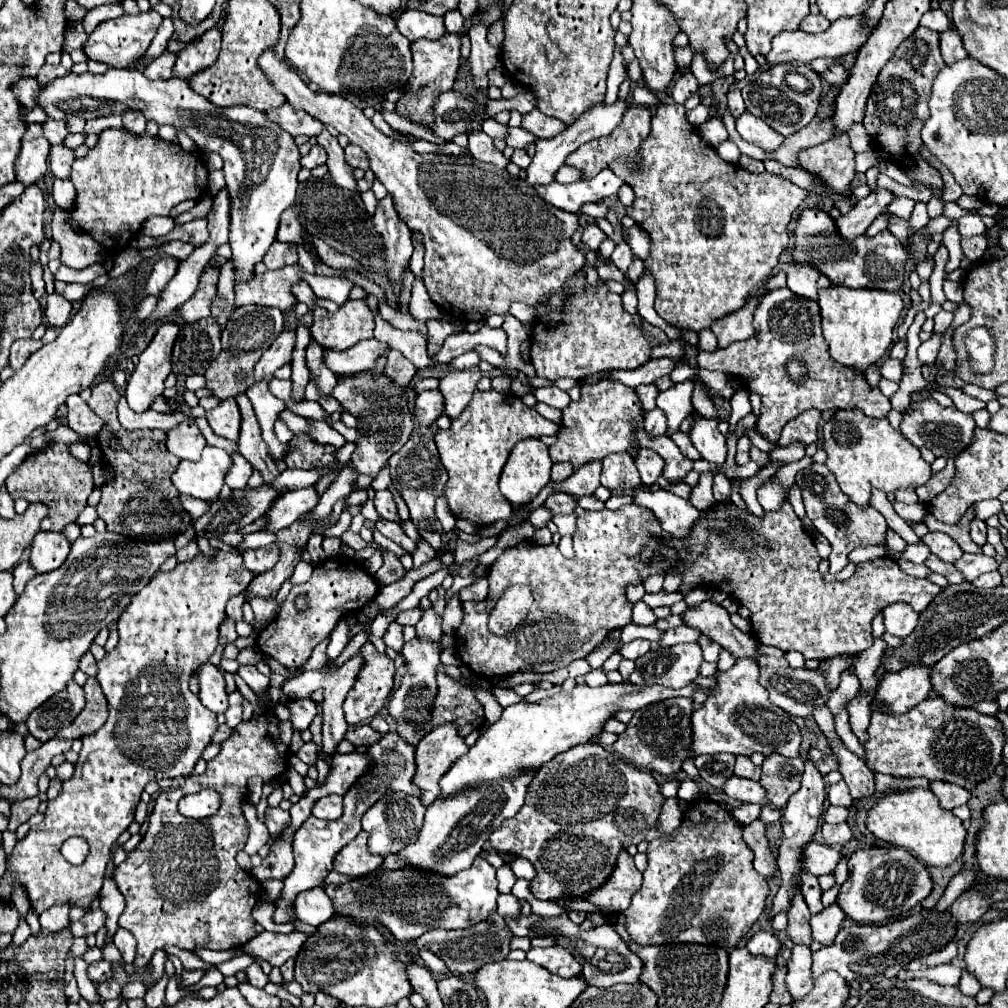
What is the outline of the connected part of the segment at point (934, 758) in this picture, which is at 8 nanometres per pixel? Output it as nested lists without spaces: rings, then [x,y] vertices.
[[[930,695],[900,717],[872,713],[868,737],[864,749],[866,765],[872,771],[894,777],[942,779],[966,789],[972,789],[998,769],[1004,745],[1002,723],[996,717],[982,715],[976,709],[946,705],[936,695]]]

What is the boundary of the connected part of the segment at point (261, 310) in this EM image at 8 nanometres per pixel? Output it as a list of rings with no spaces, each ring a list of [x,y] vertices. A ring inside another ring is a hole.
[[[244,305],[234,309],[226,329],[222,331],[220,357],[204,373],[208,379],[206,387],[212,389],[214,395],[220,399],[228,399],[228,397],[236,397],[238,393],[244,393],[246,387],[254,383],[252,369],[256,359],[260,359],[262,351],[268,347],[268,343],[272,343],[272,339],[276,339],[276,335],[280,335],[282,329],[284,329],[284,313],[280,309],[262,307],[262,305]]]

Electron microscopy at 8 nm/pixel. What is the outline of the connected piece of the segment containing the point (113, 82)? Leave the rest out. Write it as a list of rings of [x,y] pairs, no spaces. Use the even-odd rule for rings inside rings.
[[[110,67],[104,75],[92,75],[82,73],[74,75],[68,73],[62,79],[56,79],[40,89],[38,103],[46,109],[48,117],[52,119],[70,119],[70,117],[84,117],[84,119],[96,119],[104,115],[124,115],[126,111],[140,111],[146,121],[156,121],[158,125],[172,125],[174,129],[184,131],[202,151],[214,151],[224,161],[224,177],[226,187],[230,191],[232,199],[232,211],[230,211],[230,247],[232,247],[232,263],[236,273],[236,283],[244,283],[252,279],[254,267],[258,261],[262,261],[264,253],[276,239],[278,221],[284,209],[288,209],[296,199],[298,189],[298,171],[300,171],[300,153],[294,145],[294,139],[290,133],[280,129],[276,123],[268,121],[262,111],[256,111],[246,105],[236,107],[216,107],[202,95],[198,95],[188,81],[172,77],[166,81],[150,81],[142,75],[142,71],[128,67],[128,69],[114,69]]]

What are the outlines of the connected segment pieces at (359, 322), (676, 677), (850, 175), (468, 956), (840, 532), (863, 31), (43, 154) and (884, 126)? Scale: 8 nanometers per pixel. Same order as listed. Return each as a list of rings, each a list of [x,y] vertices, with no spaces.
[[[300,281],[292,291],[294,291],[298,301],[302,301],[302,303],[306,303],[310,307],[310,313],[312,313],[312,319],[314,319],[314,323],[310,327],[310,333],[312,333],[314,341],[320,343],[322,347],[342,351],[342,349],[348,349],[348,347],[356,345],[362,339],[372,339],[372,333],[374,333],[374,315],[368,309],[366,299],[358,299],[358,301],[346,299],[346,303],[340,305],[340,309],[336,313],[330,313],[330,311],[326,311],[324,307],[318,305],[318,301],[316,301],[318,297],[314,295],[314,291],[310,289],[310,285],[306,281]]]
[[[680,643],[674,647],[648,651],[636,659],[636,669],[628,677],[634,685],[666,685],[666,687],[684,687],[698,677],[704,657],[698,643]]]
[[[834,135],[832,139],[802,149],[798,155],[798,167],[816,173],[838,193],[846,193],[848,183],[854,179],[854,149],[850,147],[848,135]]]
[[[478,923],[476,927],[460,929],[460,931],[446,931],[446,929],[432,929],[418,939],[414,939],[416,949],[430,949],[436,957],[440,957],[450,973],[454,975],[466,975],[472,971],[478,971],[486,963],[494,961],[504,961],[506,955],[510,953],[510,931],[508,929],[498,929],[496,925],[488,923]]]
[[[812,463],[810,467],[806,467],[804,471],[796,475],[796,483],[802,489],[806,515],[814,523],[816,531],[822,533],[830,541],[832,553],[828,561],[830,561],[832,575],[840,573],[848,565],[848,553],[852,549],[874,545],[874,543],[884,543],[886,529],[888,529],[884,517],[872,507],[856,507],[856,503],[852,503],[852,499],[848,499],[848,495],[840,491],[832,471],[828,471],[826,465]]]
[[[858,15],[858,17],[840,17],[830,25],[828,31],[816,33],[816,35],[804,33],[800,29],[792,31],[792,33],[784,31],[784,33],[780,33],[772,39],[772,49],[766,55],[766,61],[770,65],[778,65],[778,63],[808,65],[808,63],[812,63],[814,59],[820,59],[820,57],[842,57],[842,55],[848,55],[852,51],[858,51],[866,43],[868,35],[872,35],[874,29],[876,29],[876,25],[864,27],[864,15]]]
[[[30,123],[22,139],[20,157],[16,159],[16,177],[26,187],[36,183],[48,171],[50,143],[44,139],[42,123]]]
[[[918,27],[892,55],[892,59],[884,65],[880,71],[872,93],[866,103],[864,113],[864,127],[870,137],[874,137],[876,145],[884,147],[888,153],[894,155],[896,166],[907,169],[910,179],[918,183],[928,183],[936,189],[942,189],[940,173],[928,165],[919,154],[920,131],[924,127],[924,121],[928,119],[928,97],[932,91],[932,81],[938,75],[938,71],[944,67],[942,55],[940,55],[940,33],[932,31],[928,27]]]

